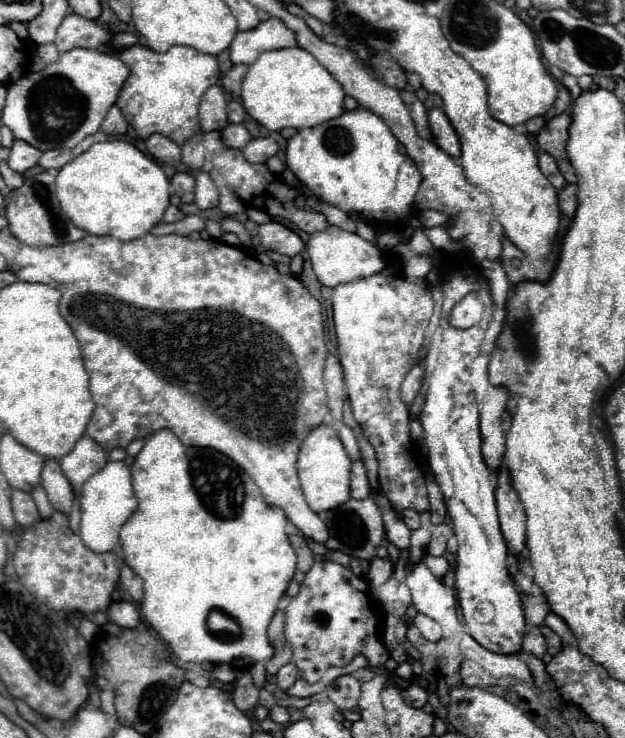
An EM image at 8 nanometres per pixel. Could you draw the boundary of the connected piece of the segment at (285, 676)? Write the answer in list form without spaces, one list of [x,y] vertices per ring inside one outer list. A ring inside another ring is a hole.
[[[286,663],[278,673],[276,673],[276,683],[280,689],[288,689],[294,685],[294,681],[298,679],[298,669],[294,663]]]

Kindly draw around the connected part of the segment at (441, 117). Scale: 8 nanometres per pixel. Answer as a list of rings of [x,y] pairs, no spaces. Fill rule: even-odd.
[[[432,109],[428,113],[428,123],[434,135],[434,141],[440,149],[444,149],[448,155],[452,157],[460,157],[460,141],[458,135],[454,131],[454,127],[450,125],[448,117],[444,115],[442,109]]]

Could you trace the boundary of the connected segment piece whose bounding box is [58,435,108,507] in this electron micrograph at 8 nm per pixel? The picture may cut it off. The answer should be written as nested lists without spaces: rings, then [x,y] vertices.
[[[86,435],[74,445],[74,449],[68,455],[64,455],[58,461],[64,475],[70,479],[74,487],[74,493],[76,493],[74,507],[78,507],[78,495],[80,495],[84,481],[92,477],[96,471],[100,471],[106,465],[106,461],[108,461],[106,451]]]

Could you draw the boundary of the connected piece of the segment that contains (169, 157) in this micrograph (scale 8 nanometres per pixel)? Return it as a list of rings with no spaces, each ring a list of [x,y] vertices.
[[[160,133],[150,135],[146,139],[146,147],[152,153],[152,157],[158,161],[164,161],[164,163],[178,163],[180,161],[180,147]]]

